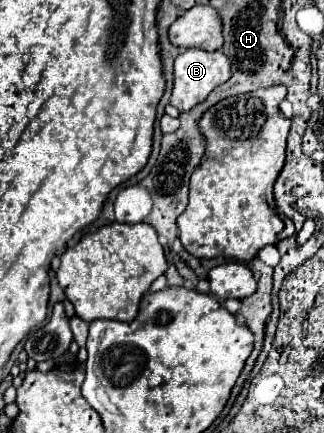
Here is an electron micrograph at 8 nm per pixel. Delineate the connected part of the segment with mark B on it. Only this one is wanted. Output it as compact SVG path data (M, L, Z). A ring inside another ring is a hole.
M187 49L185 53L181 53L175 59L173 69L175 69L175 85L173 85L171 105L177 107L179 111L193 109L201 101L205 101L213 89L217 89L219 85L223 85L231 77L229 57L225 57L225 53L221 53L221 51L209 53L209 51L203 51L203 49Z

